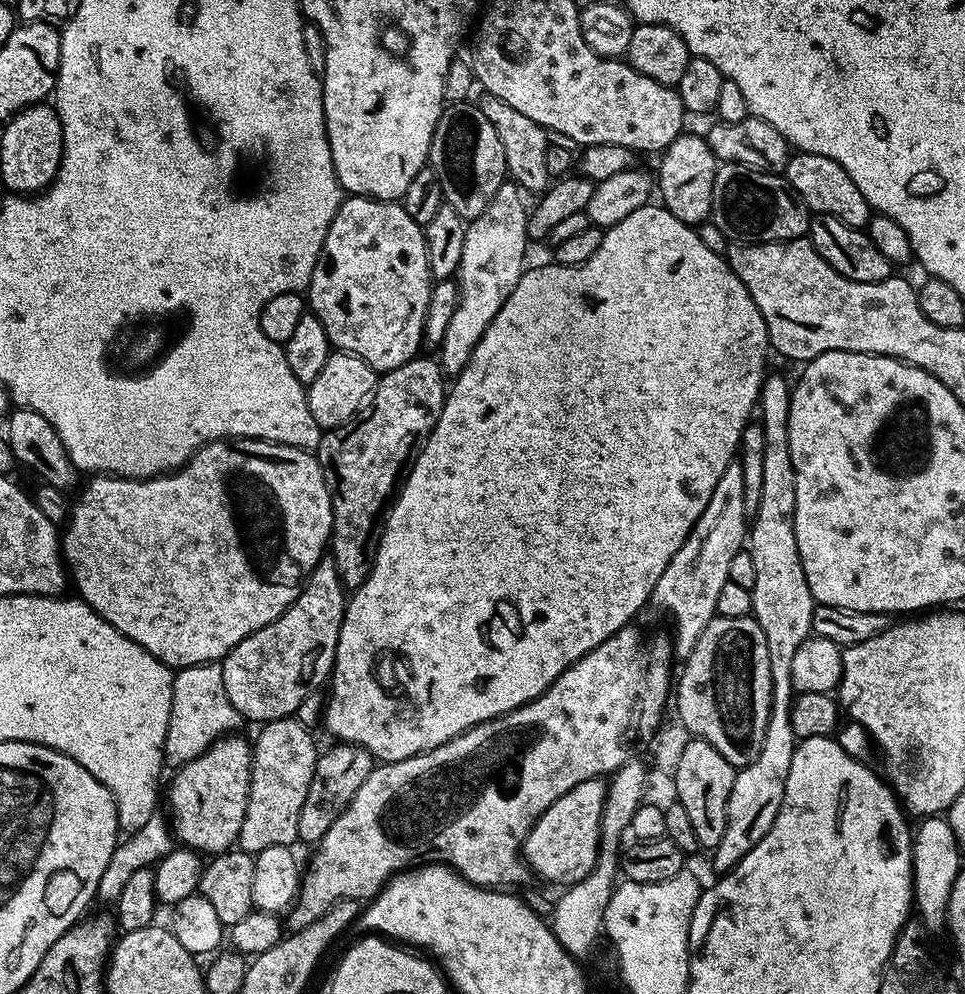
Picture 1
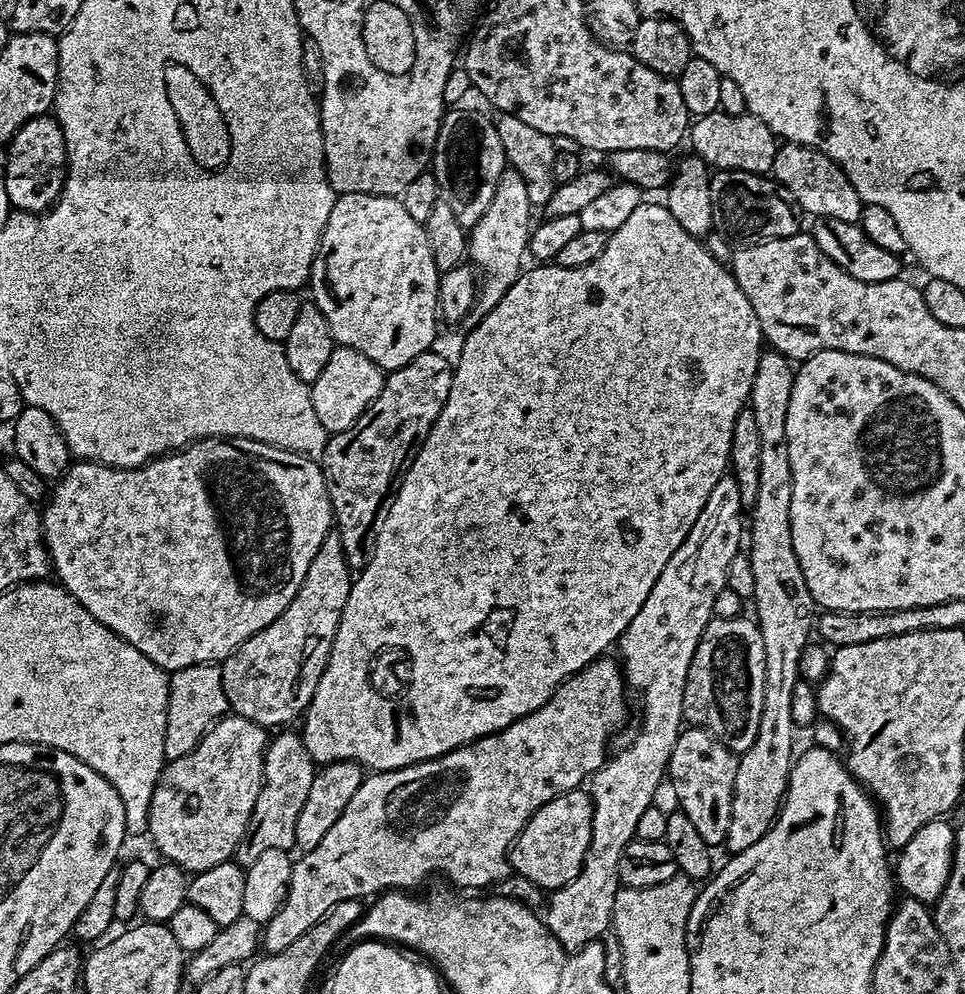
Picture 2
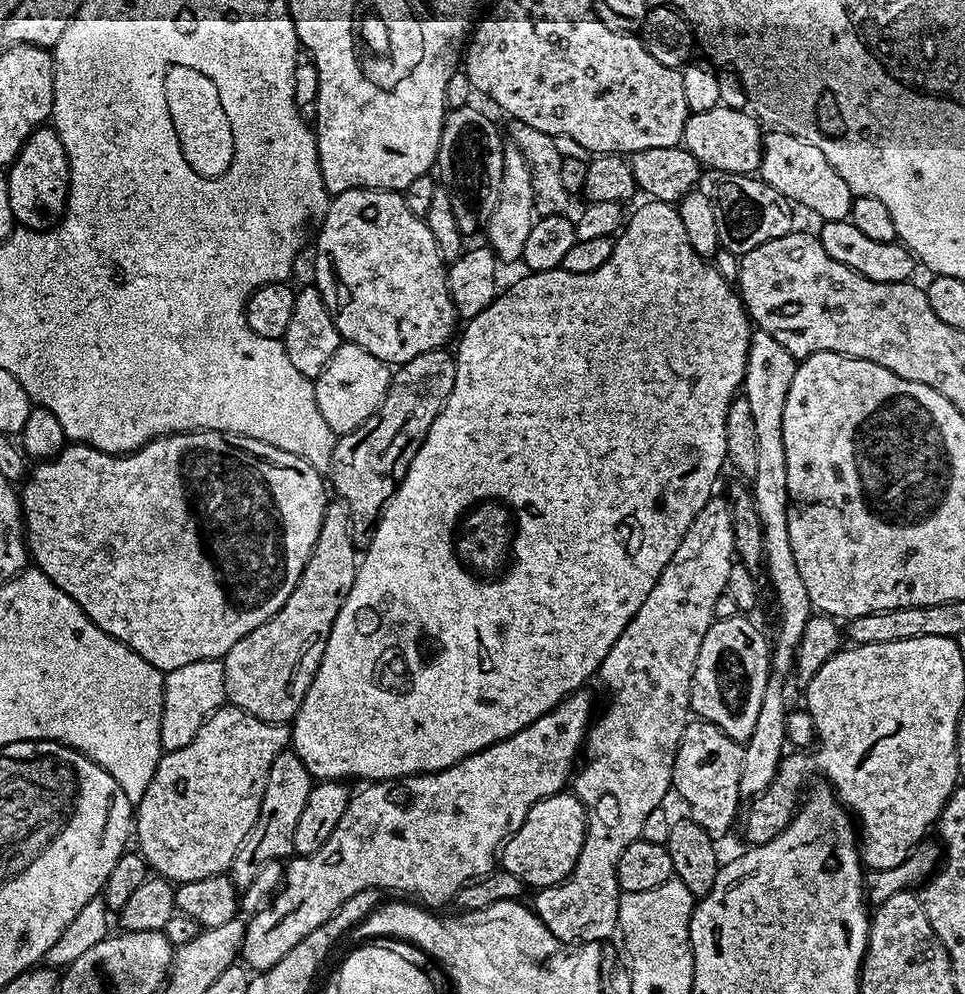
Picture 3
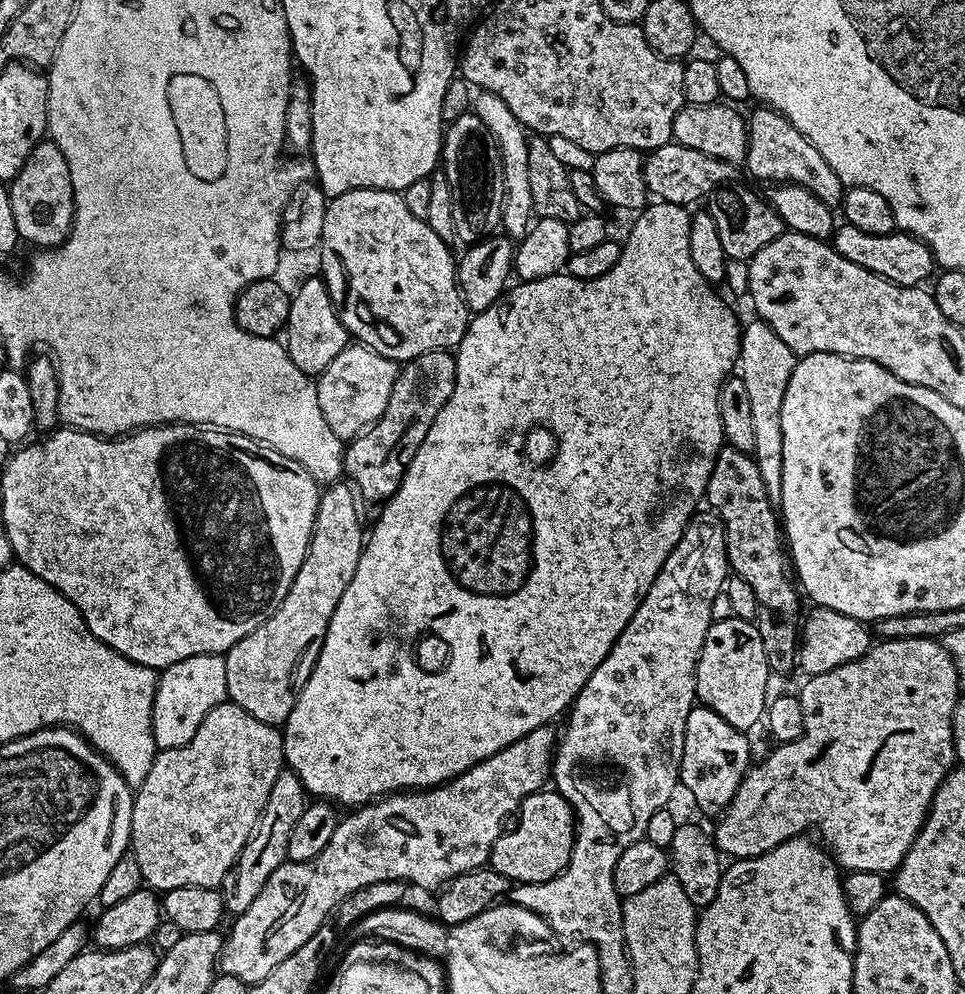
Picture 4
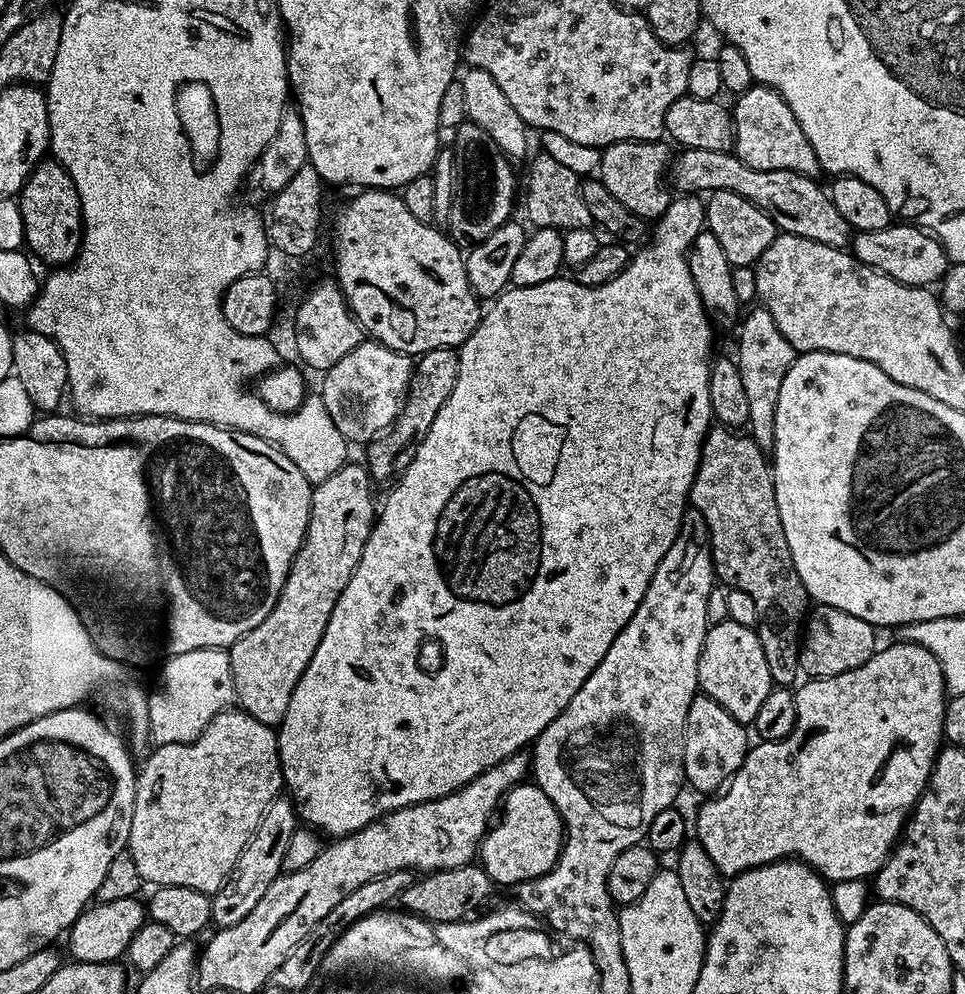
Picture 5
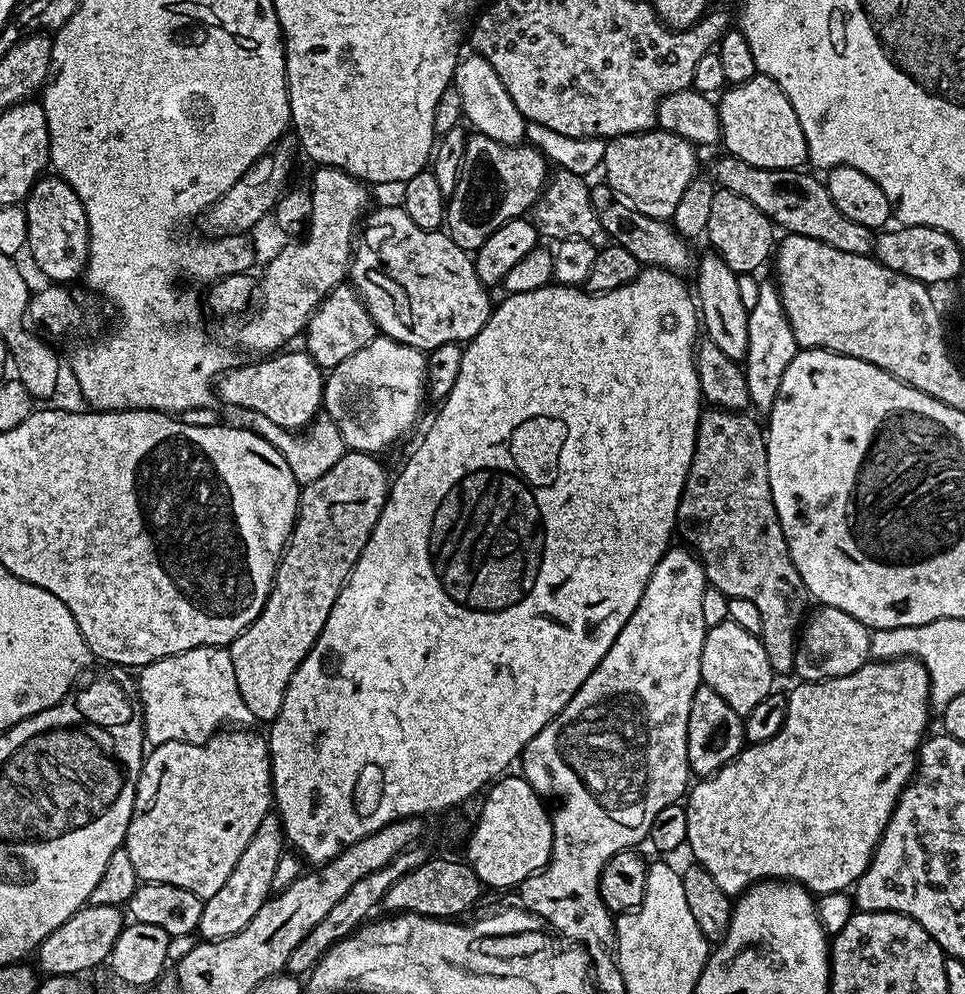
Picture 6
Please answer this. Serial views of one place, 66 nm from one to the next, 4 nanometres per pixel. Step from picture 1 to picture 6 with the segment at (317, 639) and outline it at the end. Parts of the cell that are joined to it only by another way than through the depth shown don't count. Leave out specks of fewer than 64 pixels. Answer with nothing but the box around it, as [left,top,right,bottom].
[230,451,390,722]

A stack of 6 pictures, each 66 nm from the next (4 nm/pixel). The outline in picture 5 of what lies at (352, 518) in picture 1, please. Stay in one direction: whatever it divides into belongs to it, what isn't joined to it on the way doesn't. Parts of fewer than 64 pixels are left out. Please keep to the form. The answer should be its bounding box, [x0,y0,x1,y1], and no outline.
[366,348,459,481]

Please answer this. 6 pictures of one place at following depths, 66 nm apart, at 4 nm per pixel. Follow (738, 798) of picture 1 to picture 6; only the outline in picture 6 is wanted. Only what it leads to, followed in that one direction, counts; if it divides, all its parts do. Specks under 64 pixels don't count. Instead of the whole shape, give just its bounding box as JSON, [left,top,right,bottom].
[742,282,797,414]

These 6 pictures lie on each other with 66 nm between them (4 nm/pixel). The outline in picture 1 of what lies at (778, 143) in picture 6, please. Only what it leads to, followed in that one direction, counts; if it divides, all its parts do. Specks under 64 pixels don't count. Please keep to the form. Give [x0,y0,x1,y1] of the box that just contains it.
[782,151,874,230]

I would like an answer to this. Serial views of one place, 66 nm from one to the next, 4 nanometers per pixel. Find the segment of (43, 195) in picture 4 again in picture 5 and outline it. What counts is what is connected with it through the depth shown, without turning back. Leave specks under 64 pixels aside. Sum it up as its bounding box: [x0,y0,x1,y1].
[18,158,84,266]

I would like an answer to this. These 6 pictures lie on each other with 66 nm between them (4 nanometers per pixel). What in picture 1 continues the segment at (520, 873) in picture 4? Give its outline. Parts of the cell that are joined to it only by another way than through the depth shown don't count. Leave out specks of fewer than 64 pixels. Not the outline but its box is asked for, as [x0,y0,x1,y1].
[522,778,607,886]

